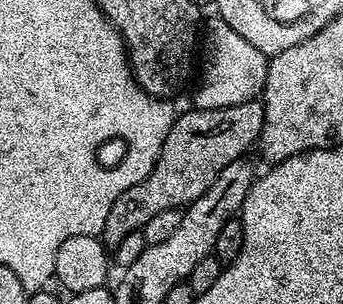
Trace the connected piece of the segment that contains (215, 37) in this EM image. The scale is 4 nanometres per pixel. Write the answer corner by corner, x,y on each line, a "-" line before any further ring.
216,18
208,24
208,33
202,36
204,65
200,68
200,85
196,88
195,107
218,110
238,106
242,102
257,99
264,91
269,57
258,50
238,30
228,24
227,19

